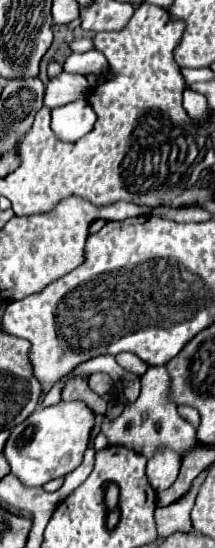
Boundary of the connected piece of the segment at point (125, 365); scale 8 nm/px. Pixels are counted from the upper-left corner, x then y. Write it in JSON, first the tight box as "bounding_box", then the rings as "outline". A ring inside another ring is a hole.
{"bounding_box":[116,353,148,375],"outline":[[[118,353],[116,361],[118,361],[118,365],[122,369],[126,369],[126,371],[130,371],[134,375],[144,375],[146,369],[148,369],[148,365],[138,355],[134,355],[134,353]]]}

